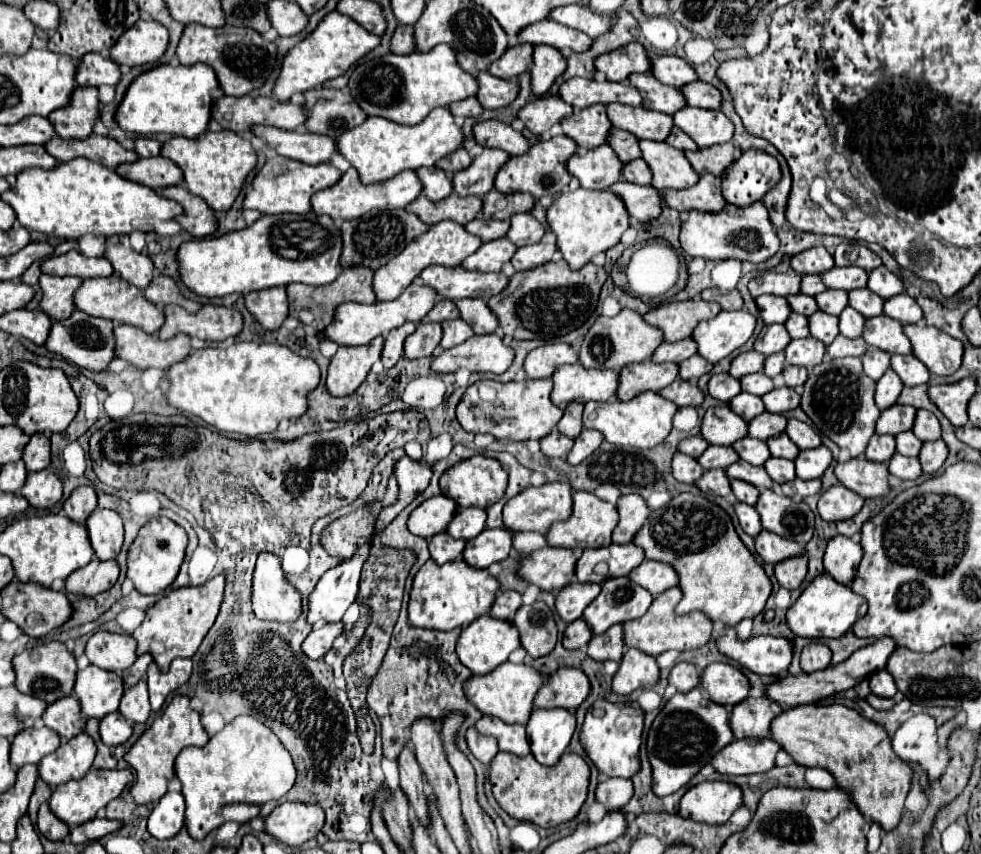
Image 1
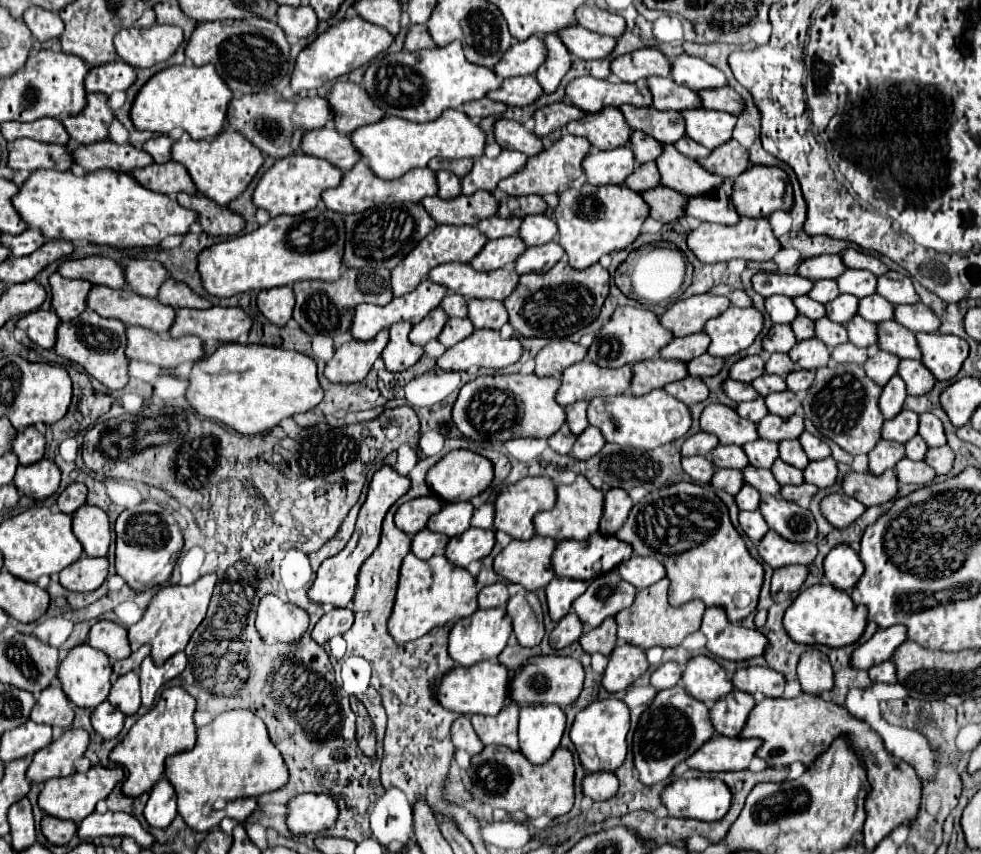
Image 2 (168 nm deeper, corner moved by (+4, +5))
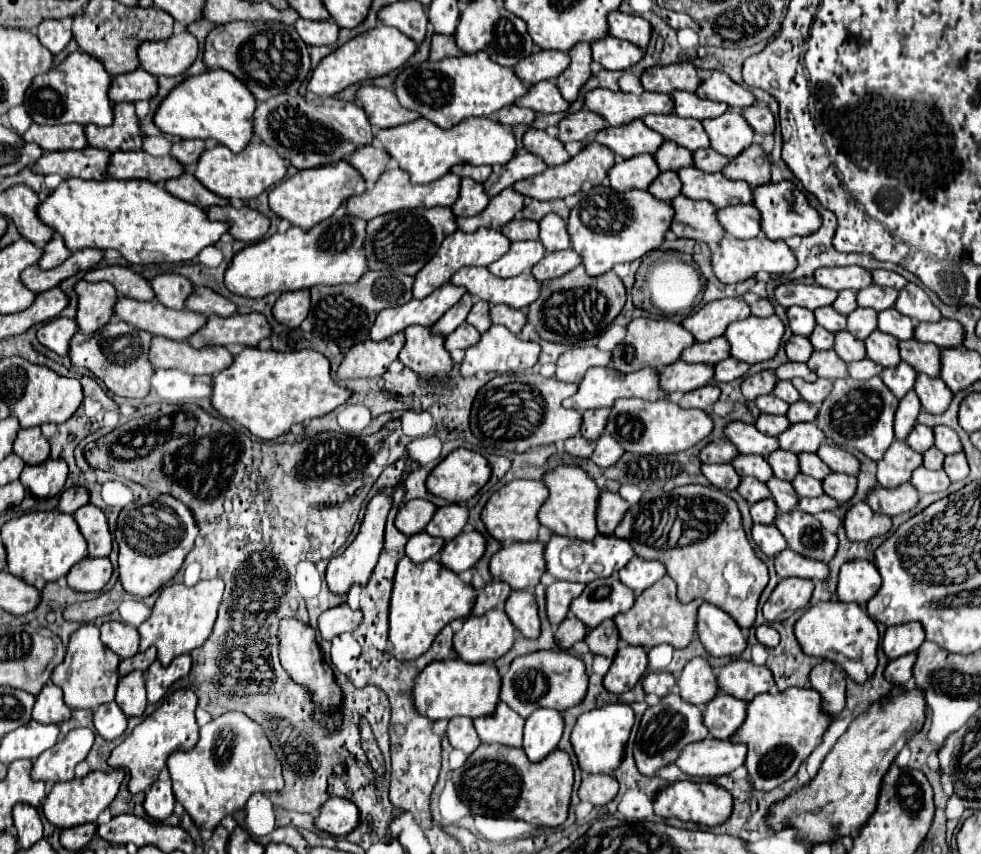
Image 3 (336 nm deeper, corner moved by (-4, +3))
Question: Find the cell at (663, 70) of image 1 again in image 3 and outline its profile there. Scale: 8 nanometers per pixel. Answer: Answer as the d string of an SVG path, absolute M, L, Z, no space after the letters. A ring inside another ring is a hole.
M709 71L703 77L703 83L697 89L697 95L701 99L727 103L731 109L745 109L745 107L757 103L755 95L749 89L731 81L723 71Z

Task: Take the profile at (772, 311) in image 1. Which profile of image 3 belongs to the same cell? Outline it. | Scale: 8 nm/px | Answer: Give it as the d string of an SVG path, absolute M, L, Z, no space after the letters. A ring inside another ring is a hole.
M789 307L789 309L787 309L787 315L789 315L789 325L791 325L791 329L793 329L795 335L809 337L811 331L815 329L815 325L817 325L815 315L813 315L813 311L809 311L809 309Z

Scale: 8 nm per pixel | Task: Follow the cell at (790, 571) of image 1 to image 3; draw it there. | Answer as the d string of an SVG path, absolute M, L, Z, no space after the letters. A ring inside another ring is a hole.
M781 579L771 597L763 605L763 617L769 623L779 623L791 617L797 609L809 605L813 593L813 581L809 579Z

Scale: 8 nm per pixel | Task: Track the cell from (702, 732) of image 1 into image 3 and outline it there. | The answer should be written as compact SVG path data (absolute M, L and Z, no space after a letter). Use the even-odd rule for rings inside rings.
M677 693L665 695L659 705L649 707L643 713L643 719L639 723L639 731L635 737L635 763L643 775L655 775L661 767L667 767L675 763L679 757L679 751L683 751L685 745L695 743L699 739L705 739L709 735L707 727L703 725L703 713L699 707L683 701Z

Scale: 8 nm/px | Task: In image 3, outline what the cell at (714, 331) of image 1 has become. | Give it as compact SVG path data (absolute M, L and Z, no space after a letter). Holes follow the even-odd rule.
M747 317L727 327L725 339L731 343L731 357L749 365L769 361L777 355L781 339L785 335L783 321L773 317Z

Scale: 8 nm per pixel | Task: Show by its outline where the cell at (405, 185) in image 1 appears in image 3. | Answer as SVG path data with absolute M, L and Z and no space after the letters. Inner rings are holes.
M393 161L389 165L389 169L379 177L379 181L367 189L363 195L359 197L351 197L347 199L347 213L355 215L359 219L375 219L379 215L387 215L391 211L399 211L399 209L415 209L415 207L451 207L457 197L459 197L459 187L461 187L461 177L447 173L443 179L437 179L435 183L427 183L427 185L415 185L411 183L411 179L407 177L407 173L403 169L399 169L399 165Z

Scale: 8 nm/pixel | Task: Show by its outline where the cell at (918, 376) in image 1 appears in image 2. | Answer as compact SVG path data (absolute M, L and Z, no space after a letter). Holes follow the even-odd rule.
M901 359L899 375L905 381L909 395L925 395L935 383L933 373L921 361L915 359Z

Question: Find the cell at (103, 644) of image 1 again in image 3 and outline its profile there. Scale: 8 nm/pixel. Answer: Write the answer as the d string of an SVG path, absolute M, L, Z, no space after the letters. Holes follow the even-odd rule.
M109 621L101 625L101 641L115 651L121 659L133 657L139 647L139 633L135 627L119 623L119 621Z

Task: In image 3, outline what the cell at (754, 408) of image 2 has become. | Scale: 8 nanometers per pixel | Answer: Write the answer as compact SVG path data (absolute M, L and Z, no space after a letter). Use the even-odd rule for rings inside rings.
M761 413L759 419L757 419L757 423L755 423L755 427L757 427L761 433L765 433L765 435L777 437L777 435L781 435L783 431L787 431L787 429L791 427L791 423L789 423L789 419L783 417L783 415L765 415L765 413Z

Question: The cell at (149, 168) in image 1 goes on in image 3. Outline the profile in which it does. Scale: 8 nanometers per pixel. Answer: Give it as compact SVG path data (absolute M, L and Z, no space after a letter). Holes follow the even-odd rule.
M183 173L183 175L177 177L177 179L169 179L169 181L165 183L165 189L167 189L171 195L175 195L175 197L187 201L187 203L195 203L195 205L199 205L199 207L203 207L203 209L213 207L213 205L229 205L229 203L231 203L229 199L217 197L215 193L207 191L207 189L195 179L195 175L191 175L191 173Z

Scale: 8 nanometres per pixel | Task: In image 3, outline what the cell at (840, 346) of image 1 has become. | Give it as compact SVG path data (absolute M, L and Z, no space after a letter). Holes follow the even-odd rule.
M863 359L863 361L855 361L855 363L849 363L849 375L853 379L871 379L875 375L881 375L883 367L879 367L879 363L871 361L871 359Z

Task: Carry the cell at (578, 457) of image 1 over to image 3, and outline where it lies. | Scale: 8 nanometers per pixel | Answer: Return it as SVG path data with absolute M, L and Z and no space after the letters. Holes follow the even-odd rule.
M607 433L601 435L601 439L597 441L597 447L591 455L591 459L599 465L599 467L613 467L621 457L623 457L625 449Z

